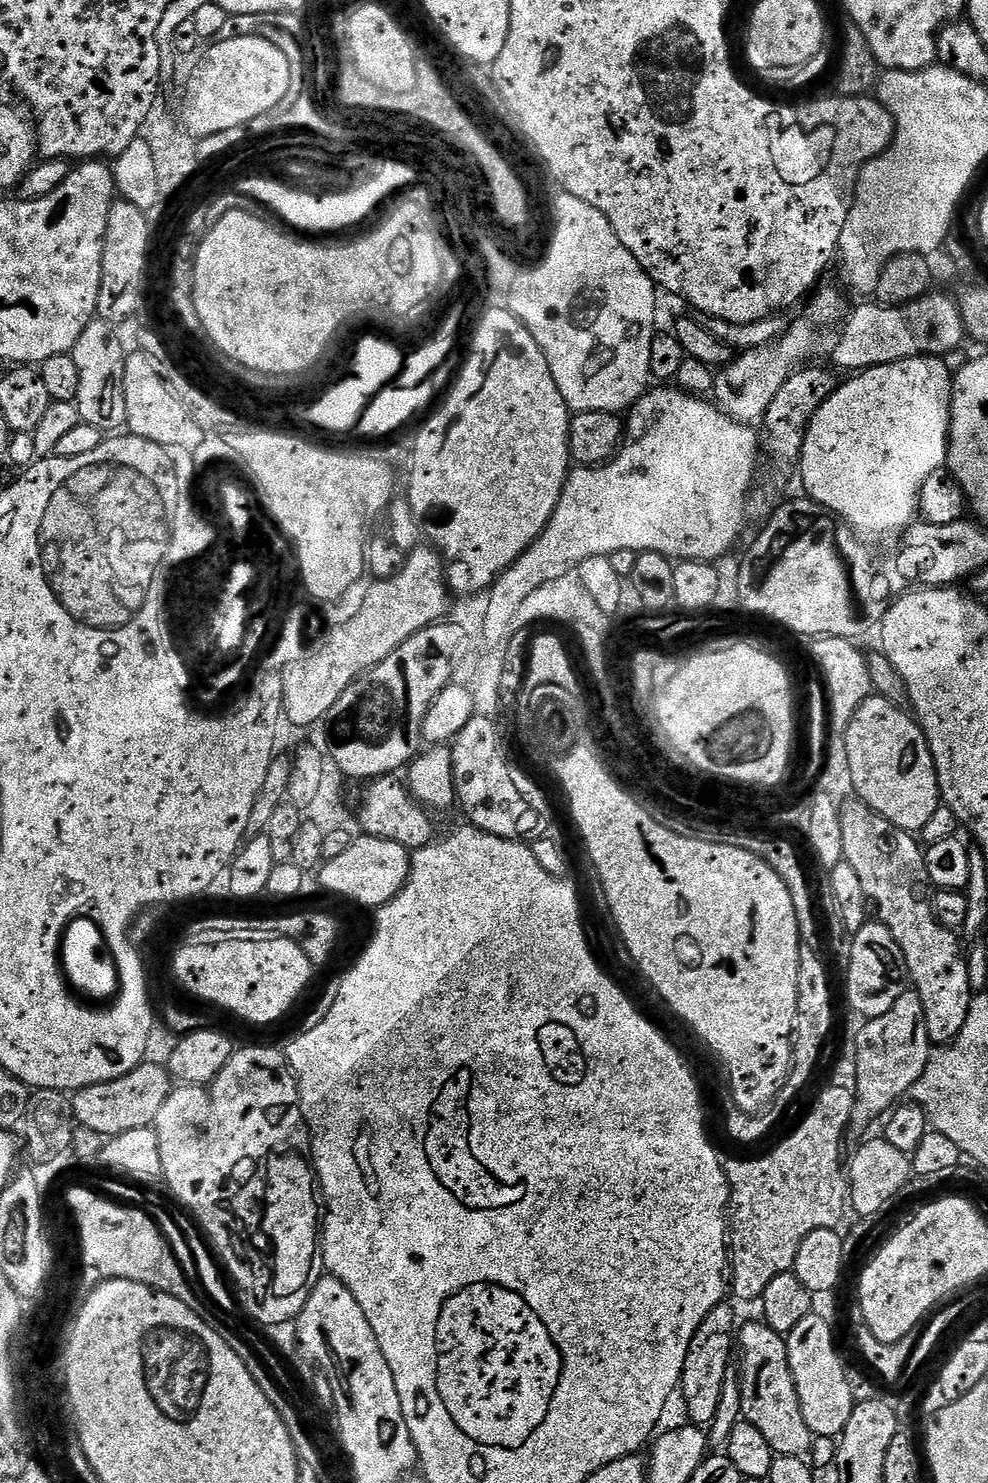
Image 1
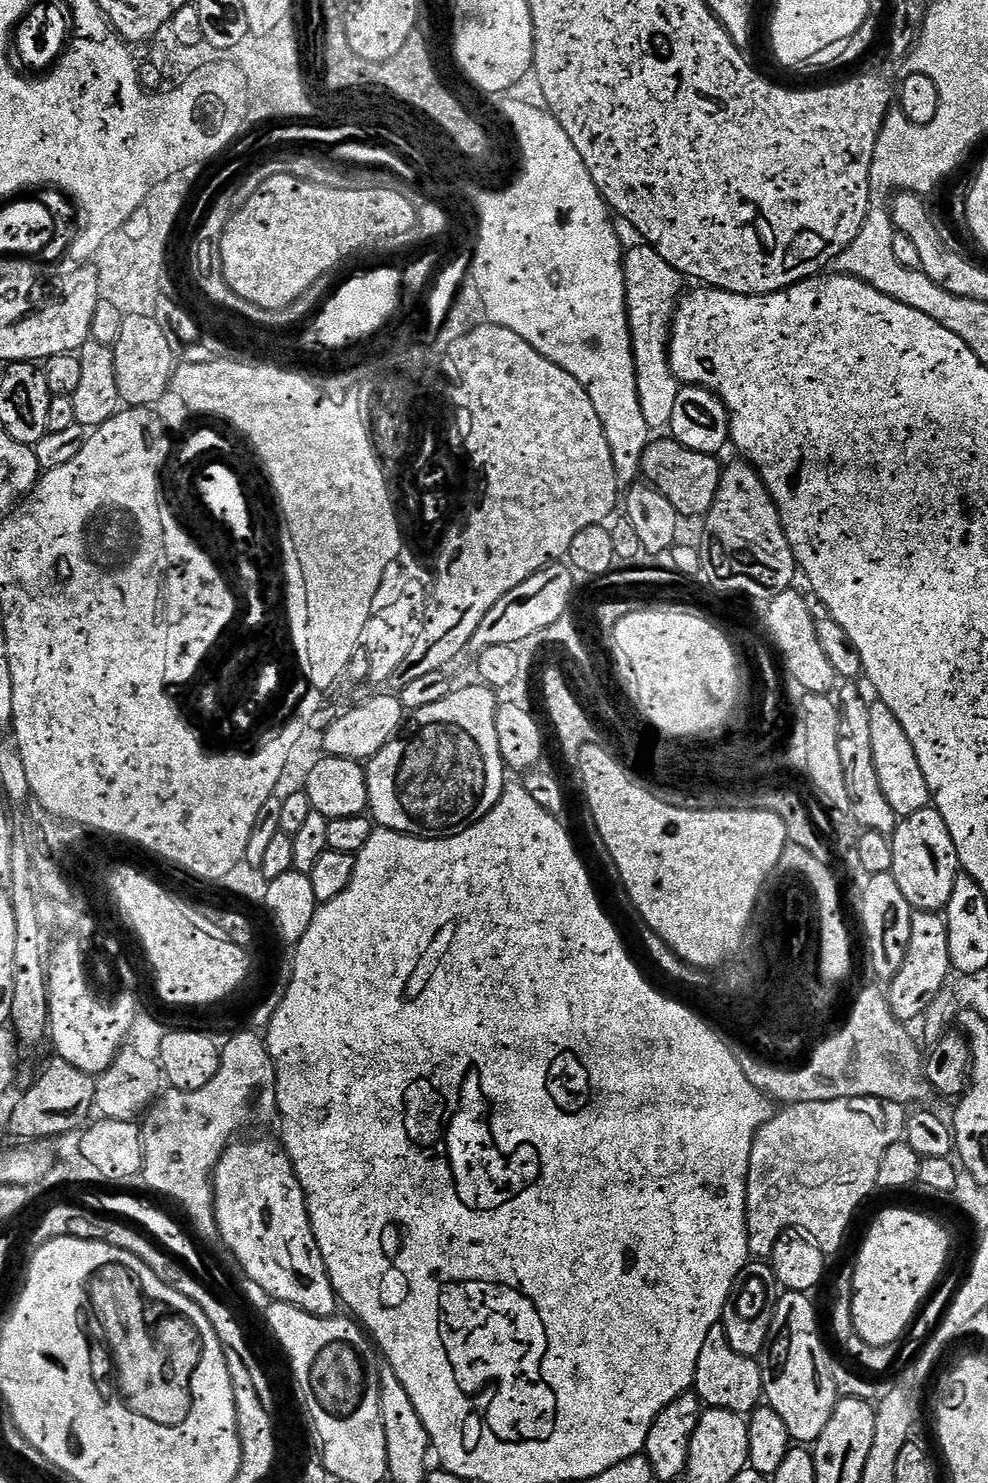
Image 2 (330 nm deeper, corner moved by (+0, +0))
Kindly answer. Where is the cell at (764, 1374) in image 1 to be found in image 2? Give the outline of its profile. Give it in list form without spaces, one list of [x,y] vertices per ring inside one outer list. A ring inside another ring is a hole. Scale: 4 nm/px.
[[[717,1326],[706,1334],[702,1354],[698,1354],[694,1391],[709,1408],[750,1414],[764,1400],[764,1369],[759,1359],[738,1354],[730,1346],[723,1327]]]

